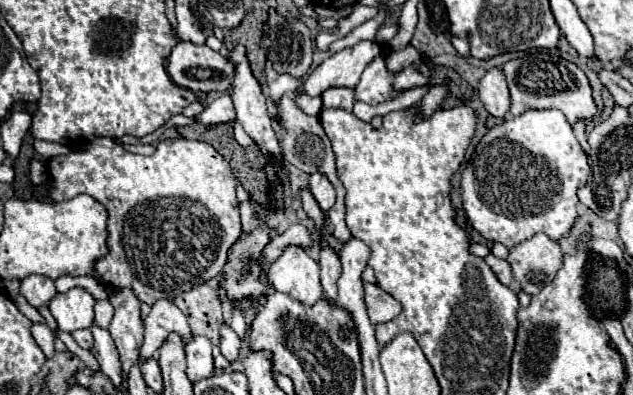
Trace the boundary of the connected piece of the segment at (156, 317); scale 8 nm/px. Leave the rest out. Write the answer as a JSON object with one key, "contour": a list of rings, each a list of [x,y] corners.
{"contour":[[[160,299],[158,303],[152,305],[152,311],[150,311],[148,319],[144,321],[144,343],[140,347],[138,363],[142,359],[152,357],[170,333],[180,335],[182,343],[188,343],[192,339],[192,333],[190,333],[184,313],[168,299]]]}

